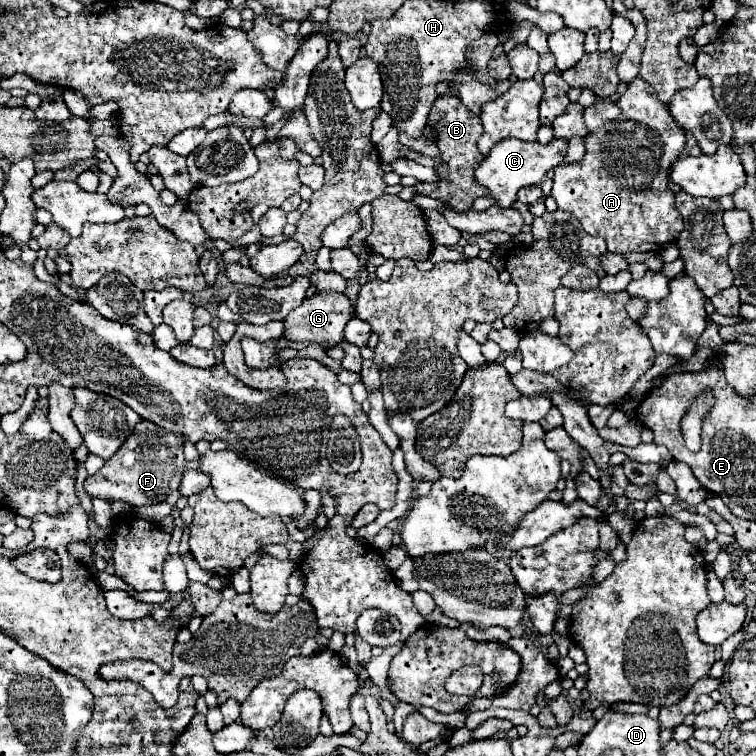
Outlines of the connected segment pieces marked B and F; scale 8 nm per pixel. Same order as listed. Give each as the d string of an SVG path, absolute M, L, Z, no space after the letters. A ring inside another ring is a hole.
M442 95L440 99L436 99L432 111L430 111L430 119L428 119L428 127L426 133L430 129L436 129L436 145L442 153L442 159L448 163L450 173L448 173L448 181L440 179L438 185L430 185L430 183L418 183L414 187L414 191L418 191L420 195L430 195L434 199L442 199L448 205L452 205L454 211L468 211L472 201L476 197L484 197L488 191L484 187L480 187L474 181L474 169L482 163L482 155L476 147L476 141L482 137L482 123L480 117L472 115L456 97L450 95Z
M140 421L134 433L126 439L118 455L108 459L104 467L84 481L88 495L104 501L124 501L132 507L152 505L166 501L166 497L180 487L184 471L184 453L182 439L176 433L166 431L150 421Z

